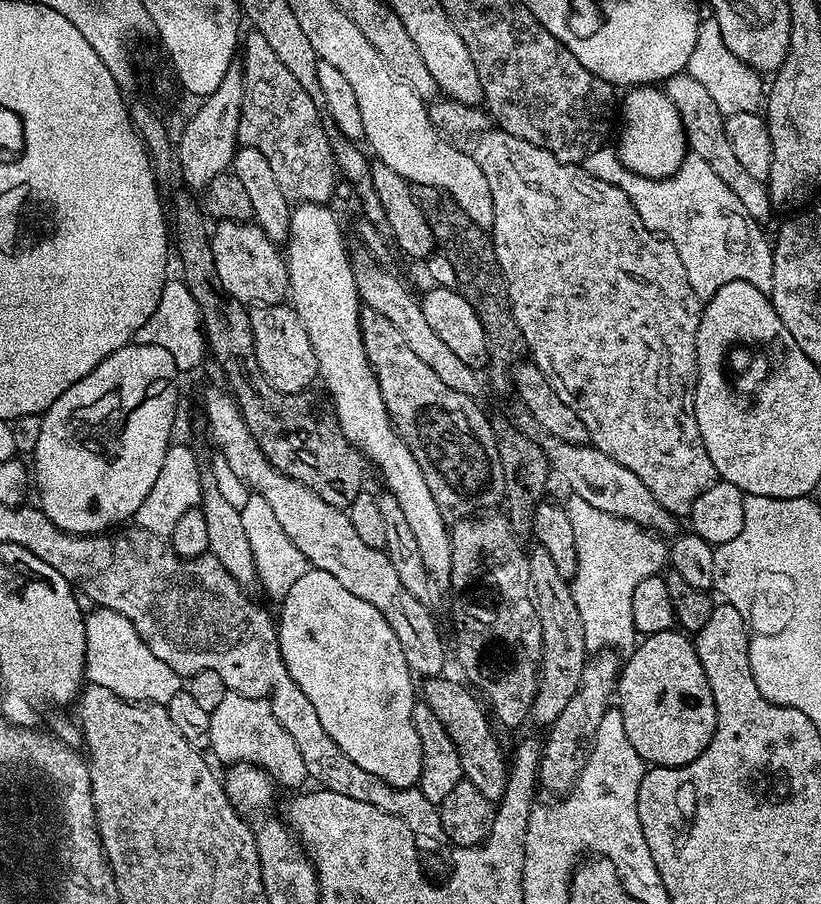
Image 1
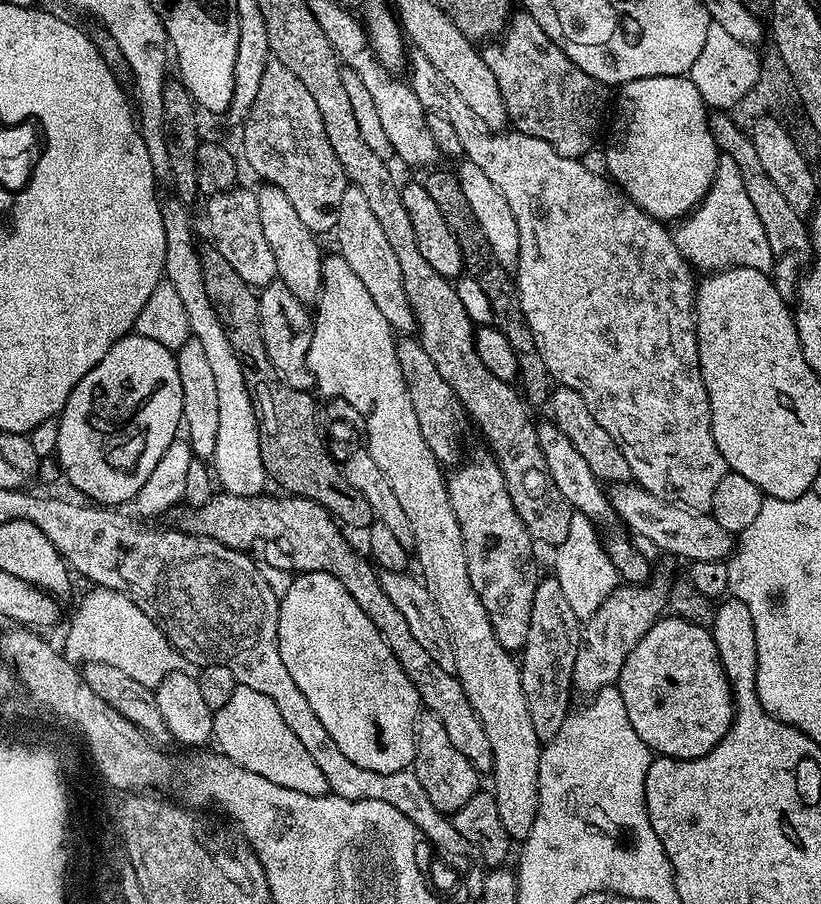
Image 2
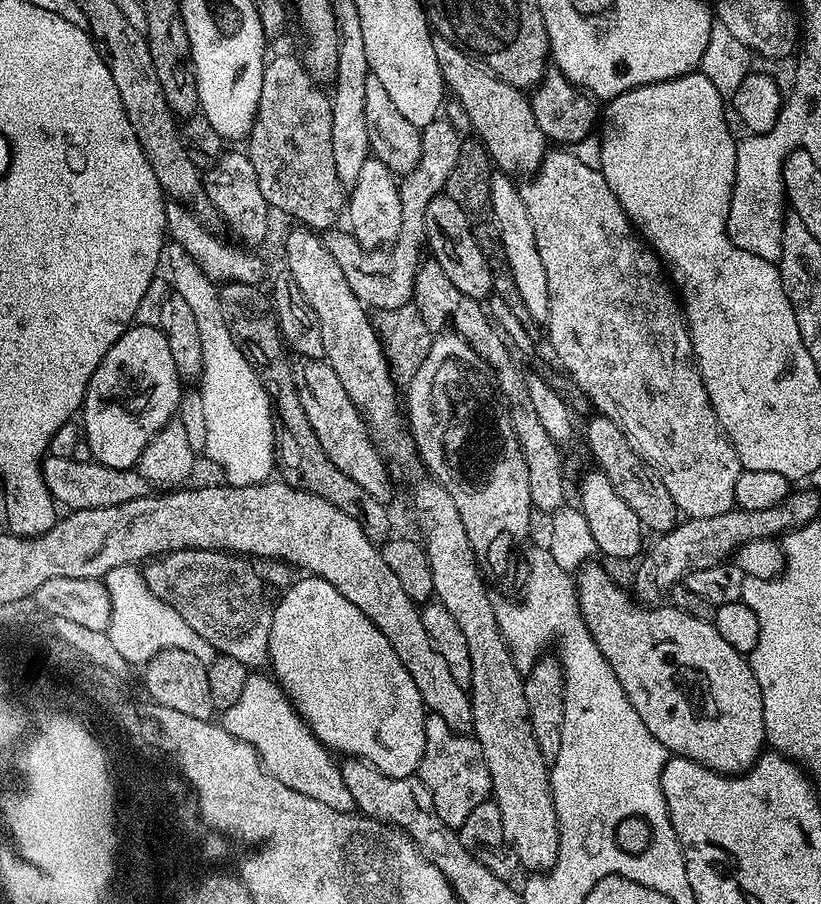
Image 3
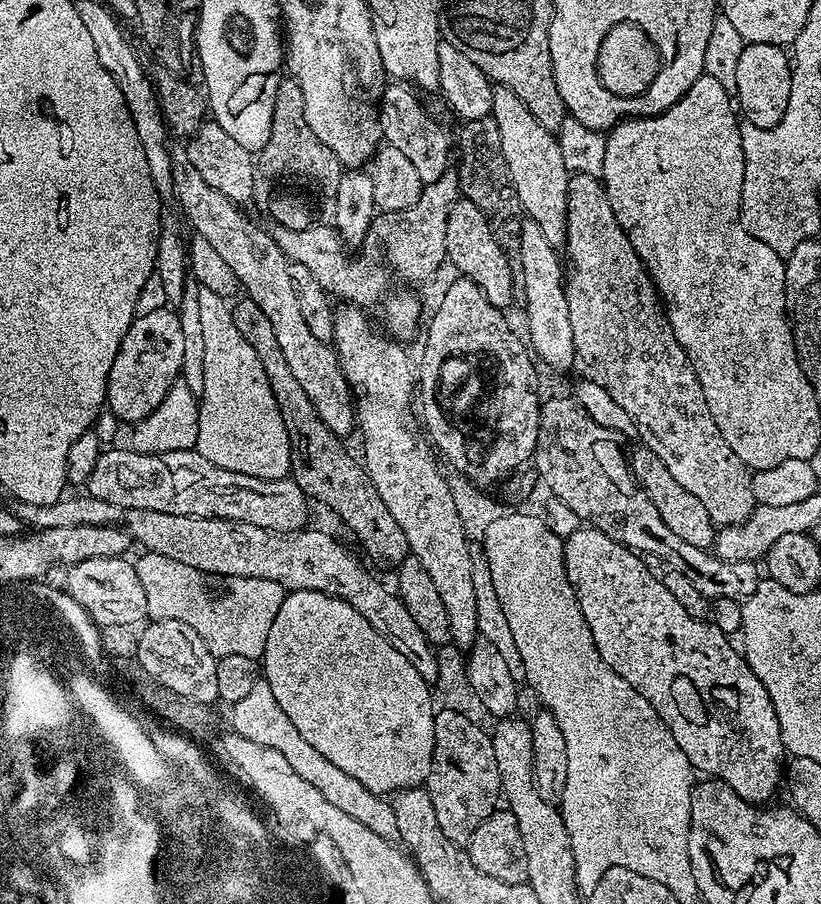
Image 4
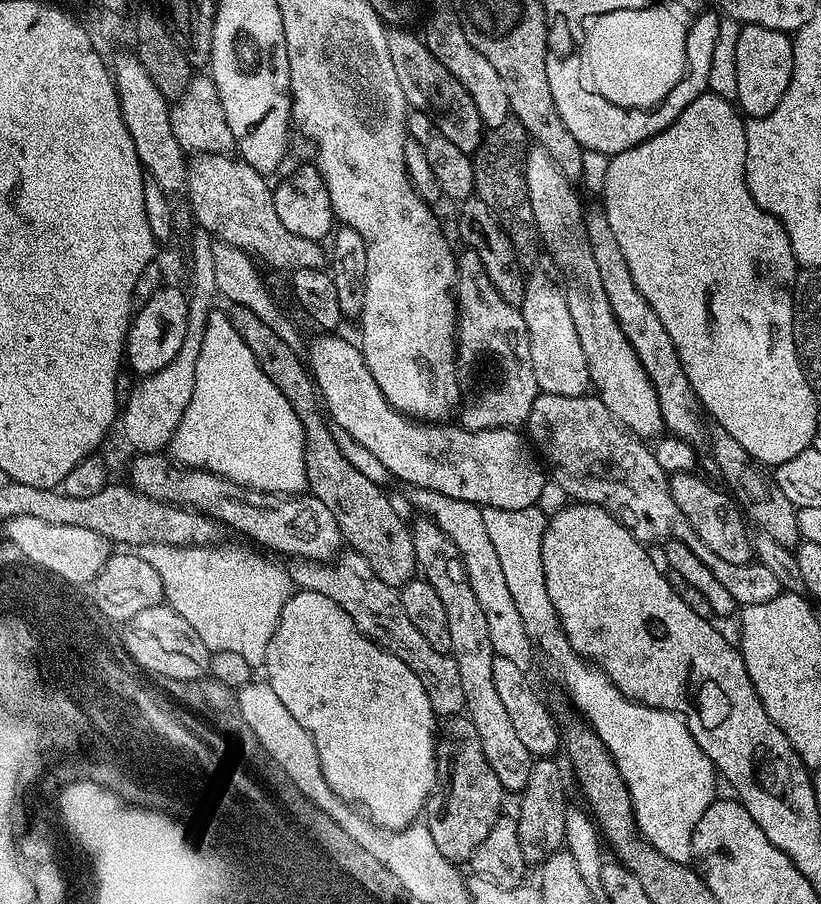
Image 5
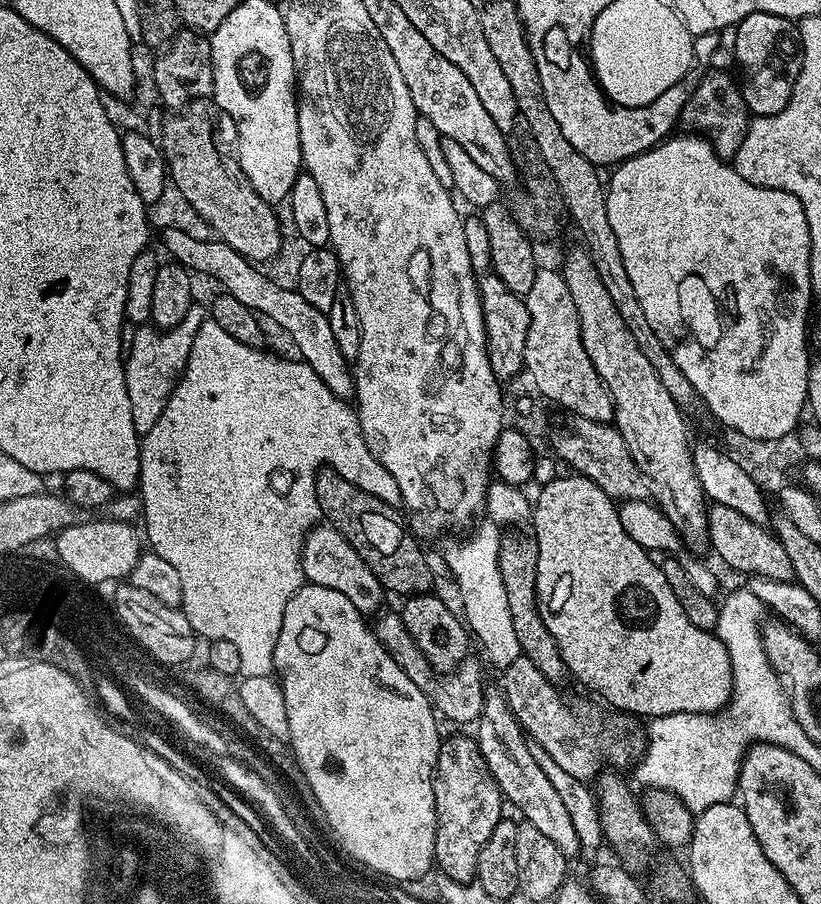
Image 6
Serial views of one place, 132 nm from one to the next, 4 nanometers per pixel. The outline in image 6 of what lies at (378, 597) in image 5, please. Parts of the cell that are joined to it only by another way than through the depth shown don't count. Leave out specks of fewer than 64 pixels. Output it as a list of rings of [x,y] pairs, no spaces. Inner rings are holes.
[[[395,611],[386,612],[375,617],[377,620],[376,624],[374,620],[374,631],[384,649],[390,654],[390,658],[394,658],[394,662],[398,662],[398,666],[404,671],[406,678],[410,678],[410,682],[414,682],[414,686],[418,686],[418,690],[424,692],[424,697],[443,719],[445,716],[446,719],[453,720],[456,724],[475,725],[484,709],[486,695],[484,672],[480,669],[481,661],[479,659],[476,661],[475,655],[470,654],[453,672],[437,674],[430,666],[430,662],[426,662],[424,655],[416,649],[416,643],[406,630],[400,615]]]

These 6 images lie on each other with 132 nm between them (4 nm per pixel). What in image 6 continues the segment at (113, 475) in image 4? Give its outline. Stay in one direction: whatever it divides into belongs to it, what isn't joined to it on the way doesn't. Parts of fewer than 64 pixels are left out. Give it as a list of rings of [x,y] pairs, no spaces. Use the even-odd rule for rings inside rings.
[[[331,526],[313,528],[304,537],[304,548],[300,552],[300,561],[307,583],[330,586],[330,590],[338,590],[338,594],[346,594],[346,598],[354,602],[359,612],[376,614],[381,611],[380,599],[386,596],[385,589],[381,588],[374,570],[370,570],[370,566],[362,562],[358,550],[354,550],[354,546],[350,546],[350,542],[346,542],[344,535],[336,528]]]

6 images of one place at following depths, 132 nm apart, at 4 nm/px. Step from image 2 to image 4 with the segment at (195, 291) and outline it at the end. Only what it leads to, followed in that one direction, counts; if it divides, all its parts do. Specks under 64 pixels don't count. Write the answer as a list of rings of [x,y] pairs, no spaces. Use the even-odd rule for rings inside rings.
[[[198,290],[198,315],[202,325],[202,339],[206,362],[204,363],[204,394],[199,397],[200,421],[195,451],[202,454],[214,466],[234,470],[238,474],[253,476],[259,480],[282,480],[289,475],[292,467],[292,447],[288,432],[284,429],[282,414],[276,405],[266,370],[258,362],[258,354],[250,347],[250,342],[242,338],[238,326],[234,326],[232,304],[225,297],[214,294],[214,290]]]

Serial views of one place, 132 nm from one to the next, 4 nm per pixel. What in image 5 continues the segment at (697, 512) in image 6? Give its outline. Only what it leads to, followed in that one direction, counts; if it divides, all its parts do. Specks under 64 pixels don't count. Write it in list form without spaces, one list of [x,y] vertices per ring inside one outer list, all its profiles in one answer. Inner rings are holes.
[[[535,146],[527,149],[524,177],[540,243],[546,256],[553,260],[551,263],[564,286],[566,306],[574,321],[578,342],[582,342],[582,354],[586,354],[591,387],[621,428],[627,428],[637,438],[659,437],[665,427],[657,394],[646,370],[638,362],[638,356],[622,334],[618,320],[614,318],[614,310],[610,310],[610,298],[606,298],[602,274],[598,274],[598,262],[594,262],[592,241],[588,239],[584,225],[584,208],[580,204],[579,194],[572,189],[575,188],[573,181],[568,180],[566,174],[554,166],[554,162],[550,162],[546,150]]]

